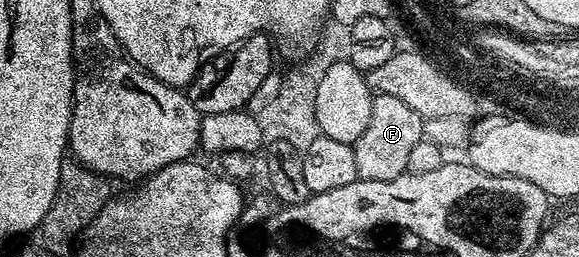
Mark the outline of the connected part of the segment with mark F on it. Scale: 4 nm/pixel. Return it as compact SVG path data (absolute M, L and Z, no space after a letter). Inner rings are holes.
M377 92L370 107L370 123L354 142L361 181L389 181L408 172L410 151L425 136L424 119L395 95Z

